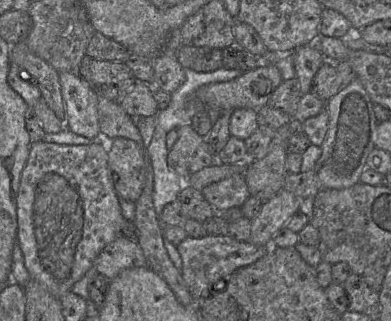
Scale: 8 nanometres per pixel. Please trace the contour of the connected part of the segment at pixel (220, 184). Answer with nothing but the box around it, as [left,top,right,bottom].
[201,174,251,211]

